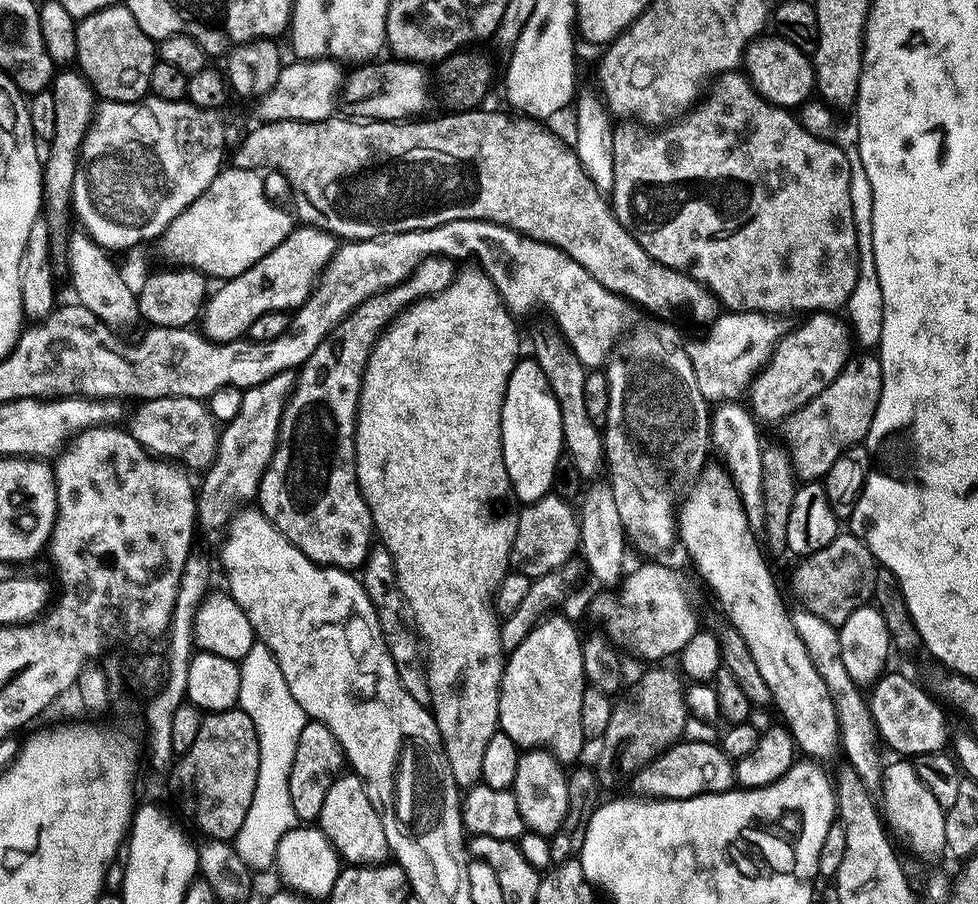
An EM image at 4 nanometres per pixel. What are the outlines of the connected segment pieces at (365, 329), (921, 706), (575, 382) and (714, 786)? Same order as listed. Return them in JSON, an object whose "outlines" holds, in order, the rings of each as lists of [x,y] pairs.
{"outlines":[[[[446,256],[423,257],[420,265],[401,284],[366,298],[345,320],[338,322],[334,330],[330,330],[328,337],[318,346],[318,350],[314,350],[314,354],[310,354],[310,358],[298,370],[296,386],[284,405],[284,417],[280,420],[280,436],[276,439],[277,444],[284,444],[284,452],[279,456],[284,459],[281,471],[284,471],[285,499],[281,507],[277,500],[265,494],[258,498],[258,507],[267,520],[285,536],[289,544],[293,544],[300,553],[316,564],[326,568],[363,569],[364,559],[374,544],[372,515],[360,492],[358,482],[352,484],[352,471],[356,469],[356,460],[348,460],[348,456],[332,456],[332,436],[336,436],[336,416],[332,416],[332,408],[359,408],[364,371],[372,347],[376,345],[381,332],[414,301],[422,300],[425,296],[435,296],[437,292],[446,290],[446,286],[450,286],[450,282],[458,274],[456,267],[457,265]]],[[[892,670],[885,671],[870,688],[870,709],[879,739],[904,758],[945,751],[948,740],[945,709],[921,685],[920,688],[910,677]]],[[[551,323],[544,324],[532,332],[532,348],[534,359],[542,366],[542,374],[546,374],[546,382],[550,382],[550,390],[558,402],[558,410],[562,414],[562,434],[567,455],[572,455],[572,464],[580,476],[596,478],[605,467],[604,438],[601,429],[590,422],[590,414],[586,414],[586,371],[583,362],[574,354],[568,345],[567,338],[559,328]]],[[[687,738],[671,744],[645,768],[631,777],[633,793],[644,793],[652,798],[685,800],[711,792],[731,792],[736,784],[736,765],[719,743],[694,742]]]]}

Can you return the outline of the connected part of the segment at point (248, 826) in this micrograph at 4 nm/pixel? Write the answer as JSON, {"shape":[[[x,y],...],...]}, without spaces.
{"shape":[[[254,642],[250,646],[250,654],[246,654],[239,665],[238,707],[250,714],[250,722],[254,722],[254,730],[258,734],[260,765],[254,798],[250,802],[250,810],[246,810],[246,822],[242,822],[242,830],[238,830],[234,847],[242,862],[253,873],[259,874],[275,865],[279,842],[288,831],[297,827],[294,806],[290,806],[290,766],[294,766],[298,738],[310,721],[302,706],[294,702],[294,694],[290,694],[290,686],[286,686],[286,678],[282,678],[282,670],[265,644]]]}

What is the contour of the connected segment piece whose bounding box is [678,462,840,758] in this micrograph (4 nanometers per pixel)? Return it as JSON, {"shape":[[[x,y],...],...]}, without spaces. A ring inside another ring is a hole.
{"shape":[[[715,462],[709,463],[700,471],[700,475],[687,489],[686,495],[679,501],[678,540],[684,543],[684,548],[688,551],[697,574],[708,583],[709,590],[716,595],[721,610],[725,612],[721,613],[746,641],[746,647],[754,657],[766,686],[770,686],[775,711],[780,711],[780,716],[784,719],[781,720],[783,727],[791,732],[792,741],[796,743],[797,749],[808,758],[828,756],[833,749],[837,749],[840,738],[834,702],[826,690],[826,682],[822,682],[818,670],[814,670],[814,662],[810,662],[810,654],[806,654],[806,646],[802,646],[802,638],[798,638],[798,630],[794,630],[792,612],[784,605],[780,590],[760,554],[761,545],[758,540],[756,545],[752,532],[754,532],[753,525],[748,522],[744,503],[727,468],[719,463],[717,465]]]}

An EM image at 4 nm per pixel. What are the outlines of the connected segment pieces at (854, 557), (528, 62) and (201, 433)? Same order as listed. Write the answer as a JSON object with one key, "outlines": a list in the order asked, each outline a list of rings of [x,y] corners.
{"outlines":[[[[851,532],[837,533],[830,545],[805,557],[790,578],[790,584],[800,584],[798,588],[808,590],[814,602],[822,606],[812,606],[814,610],[828,614],[823,619],[832,627],[839,628],[855,609],[865,605],[875,593],[876,563],[868,547]]],[[[518,38],[513,52],[506,60],[508,73],[504,76],[504,92],[517,113],[529,118],[545,118],[573,103],[577,95],[576,55],[574,48],[562,48],[554,38]]],[[[167,396],[145,400],[135,405],[136,413],[126,424],[126,430],[144,448],[157,458],[171,458],[185,469],[207,469],[216,459],[218,424],[208,413],[204,400]]]]}

